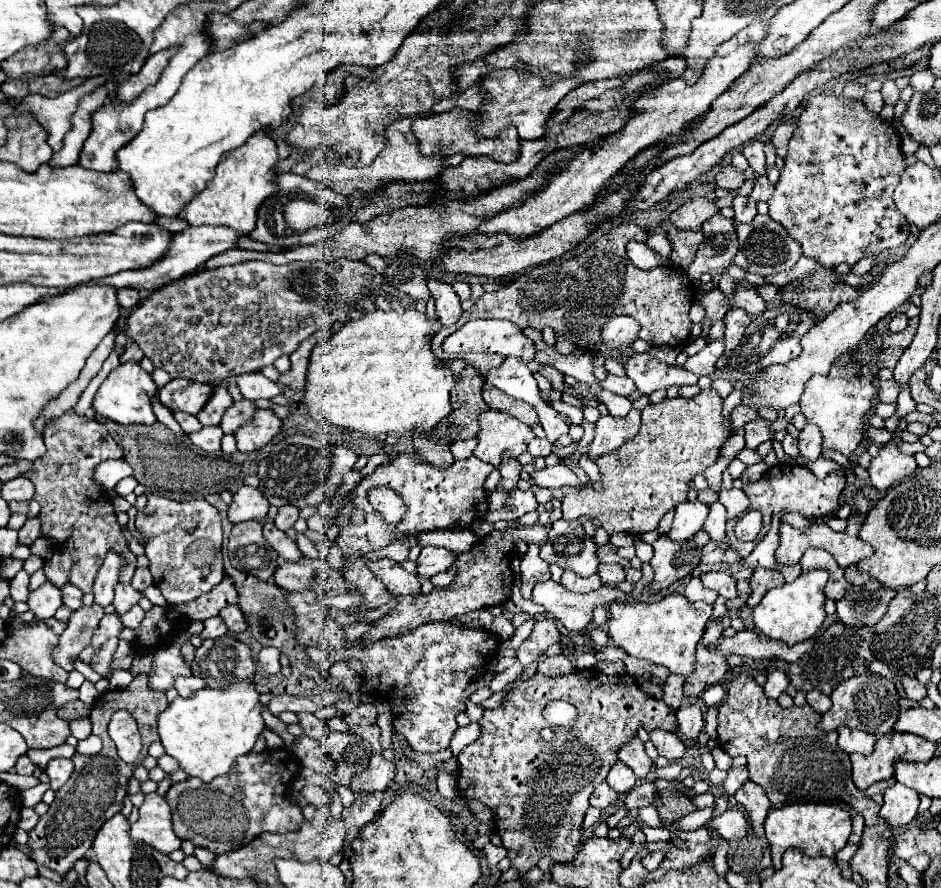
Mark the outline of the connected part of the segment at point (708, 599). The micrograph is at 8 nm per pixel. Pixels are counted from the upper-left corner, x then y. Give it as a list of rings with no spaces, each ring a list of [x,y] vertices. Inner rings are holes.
[[[692,577],[690,583],[686,585],[686,591],[684,595],[690,599],[690,601],[704,601],[708,605],[712,605],[716,599],[718,599],[718,593],[716,591],[710,591],[710,589],[704,589],[702,587],[702,581],[698,577]]]

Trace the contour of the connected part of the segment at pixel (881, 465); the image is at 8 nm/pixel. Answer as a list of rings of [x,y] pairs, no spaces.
[[[886,443],[880,447],[880,453],[870,461],[868,473],[870,483],[878,491],[886,491],[902,477],[908,477],[916,469],[916,461],[912,455],[902,455],[894,443]]]

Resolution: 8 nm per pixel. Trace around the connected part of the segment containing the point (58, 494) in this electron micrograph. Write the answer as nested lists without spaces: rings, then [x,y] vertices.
[[[74,409],[62,413],[60,417],[46,423],[44,439],[48,443],[48,451],[44,457],[32,463],[32,469],[24,473],[36,487],[34,499],[40,503],[40,523],[42,537],[46,537],[52,545],[60,549],[68,549],[72,553],[72,569],[68,581],[82,589],[84,593],[92,593],[92,581],[106,557],[108,551],[116,551],[124,557],[123,571],[119,582],[130,584],[137,568],[136,555],[128,549],[128,543],[122,535],[122,527],[116,521],[114,507],[108,497],[102,495],[102,485],[94,483],[94,469],[106,459],[122,459],[122,447],[112,439],[108,429],[90,419],[86,415],[78,415]]]

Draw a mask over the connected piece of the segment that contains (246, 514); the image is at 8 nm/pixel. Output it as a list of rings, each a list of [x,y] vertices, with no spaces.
[[[240,487],[238,493],[234,495],[234,501],[228,505],[228,519],[232,525],[256,519],[262,521],[268,513],[268,499],[254,487]]]

